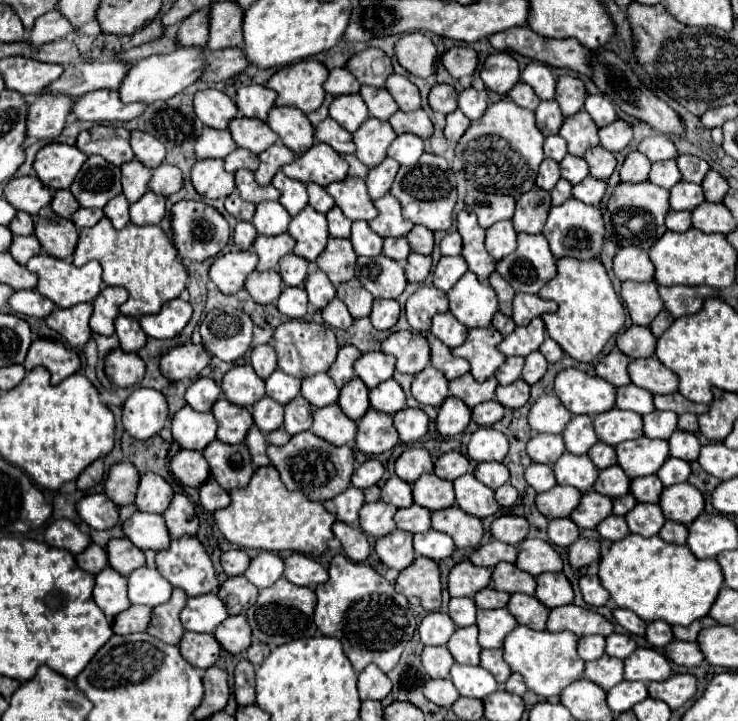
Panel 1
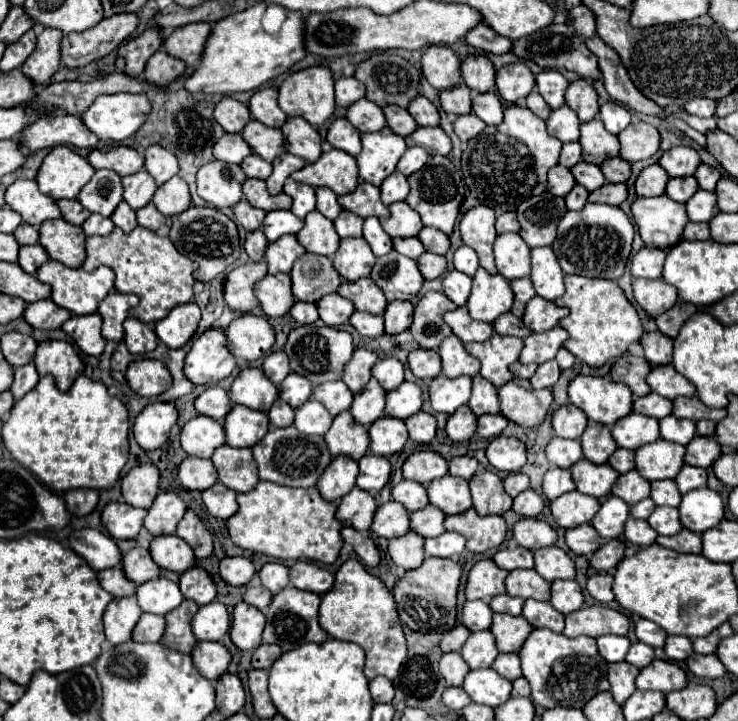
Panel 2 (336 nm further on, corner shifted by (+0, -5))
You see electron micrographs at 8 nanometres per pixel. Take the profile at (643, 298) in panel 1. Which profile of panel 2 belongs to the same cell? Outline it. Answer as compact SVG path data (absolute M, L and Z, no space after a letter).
M636 278L632 282L632 288L634 288L636 302L654 318L666 312L668 308L672 308L678 300L676 288L664 282L664 278L658 278L658 280Z

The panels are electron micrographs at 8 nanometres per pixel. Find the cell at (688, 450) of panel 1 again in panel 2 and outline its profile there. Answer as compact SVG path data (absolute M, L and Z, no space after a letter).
M696 436L688 446L686 446L686 456L684 462L692 466L702 466L708 468L718 456L722 454L722 446L708 436Z

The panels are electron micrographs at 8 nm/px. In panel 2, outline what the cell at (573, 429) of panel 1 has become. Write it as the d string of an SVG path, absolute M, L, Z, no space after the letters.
M596 422L588 424L588 430L582 434L580 442L582 442L584 458L594 464L606 464L608 458L618 448L610 434L610 428L604 424L596 424Z

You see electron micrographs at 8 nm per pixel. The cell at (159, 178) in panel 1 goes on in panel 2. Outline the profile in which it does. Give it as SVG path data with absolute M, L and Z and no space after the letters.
M170 178L164 186L158 186L152 204L164 214L164 216L176 216L190 208L190 192L188 184L182 178Z

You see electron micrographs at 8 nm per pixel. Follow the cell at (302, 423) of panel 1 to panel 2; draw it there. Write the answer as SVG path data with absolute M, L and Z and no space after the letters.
M308 400L300 408L296 408L296 420L294 426L300 430L300 434L326 434L332 426L332 414L316 400Z

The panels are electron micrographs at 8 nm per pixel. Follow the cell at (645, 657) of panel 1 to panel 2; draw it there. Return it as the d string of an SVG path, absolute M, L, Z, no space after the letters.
M654 660L652 664L640 670L635 684L638 690L660 690L668 694L672 690L686 688L688 680L686 672L678 664L666 660Z

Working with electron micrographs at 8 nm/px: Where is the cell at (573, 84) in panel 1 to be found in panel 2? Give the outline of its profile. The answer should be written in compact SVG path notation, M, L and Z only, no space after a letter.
M582 78L572 82L566 90L566 106L570 106L578 114L580 122L592 120L600 110L598 94L596 94L592 82L582 80Z

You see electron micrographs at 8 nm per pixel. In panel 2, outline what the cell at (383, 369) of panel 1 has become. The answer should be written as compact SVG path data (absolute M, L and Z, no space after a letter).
M398 358L378 360L372 368L372 376L384 386L384 390L394 390L404 382L404 366Z

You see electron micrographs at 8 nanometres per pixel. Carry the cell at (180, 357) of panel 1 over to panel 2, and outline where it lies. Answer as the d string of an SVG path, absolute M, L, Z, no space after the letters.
M208 328L194 340L192 350L186 356L184 374L192 384L202 386L228 378L234 368L236 358L228 350L224 330Z

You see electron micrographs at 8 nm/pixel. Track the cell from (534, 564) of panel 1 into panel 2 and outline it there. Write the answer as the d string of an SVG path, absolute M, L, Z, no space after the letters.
M558 546L550 548L538 548L534 550L534 560L536 560L536 570L544 580L570 580L576 576L576 566L572 558Z

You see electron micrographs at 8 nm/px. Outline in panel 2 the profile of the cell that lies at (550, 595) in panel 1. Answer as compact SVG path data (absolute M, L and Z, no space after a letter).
M556 580L556 582L552 582L552 600L550 600L550 604L562 614L580 610L582 604L584 604L582 588L578 586L576 580Z

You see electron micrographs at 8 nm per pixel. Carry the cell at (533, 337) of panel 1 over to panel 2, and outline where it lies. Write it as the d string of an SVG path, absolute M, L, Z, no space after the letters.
M554 326L552 330L542 332L542 334L530 334L524 340L520 362L524 362L524 364L548 362L556 356L556 352L560 350L560 346L566 340L568 340L568 332L562 326Z

